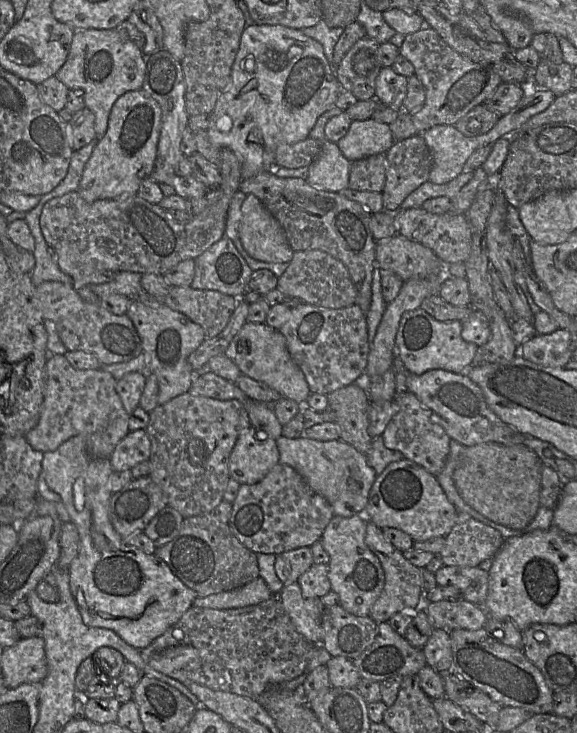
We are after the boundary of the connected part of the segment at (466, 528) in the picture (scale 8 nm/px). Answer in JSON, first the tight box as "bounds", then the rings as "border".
{"bounds":[438,512,505,567],"border":[[[458,512],[456,524],[445,536],[445,541],[438,555],[445,566],[477,567],[481,562],[493,559],[505,539],[493,527]]]}

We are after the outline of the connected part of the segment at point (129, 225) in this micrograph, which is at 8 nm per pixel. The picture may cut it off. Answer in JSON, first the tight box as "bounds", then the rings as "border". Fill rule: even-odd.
{"bounds":[40,148,242,282],"border":[[[221,148],[220,173],[220,185],[206,195],[207,207],[200,214],[191,216],[186,222],[175,221],[163,207],[146,201],[138,194],[128,198],[87,202],[78,191],[73,191],[55,197],[44,205],[40,216],[41,230],[48,245],[57,255],[60,269],[75,282],[81,282],[85,277],[104,270],[163,275],[180,262],[197,258],[225,236],[230,203],[242,181],[241,163],[229,148]]]}

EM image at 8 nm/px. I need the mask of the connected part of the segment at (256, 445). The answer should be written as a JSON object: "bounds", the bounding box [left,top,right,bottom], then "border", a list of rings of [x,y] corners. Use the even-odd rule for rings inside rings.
{"bounds":[229,426,279,485],"border":[[[252,426],[244,429],[239,434],[229,457],[230,478],[240,485],[251,485],[260,482],[279,463],[279,451],[276,441],[270,437],[261,439],[257,433],[258,431],[256,432]]]}

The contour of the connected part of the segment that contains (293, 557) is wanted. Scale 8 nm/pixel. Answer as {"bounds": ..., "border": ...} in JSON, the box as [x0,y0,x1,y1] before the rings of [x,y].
{"bounds":[275,547,313,585],"border":[[[300,547],[276,555],[275,572],[284,585],[295,583],[313,565],[310,547]]]}

